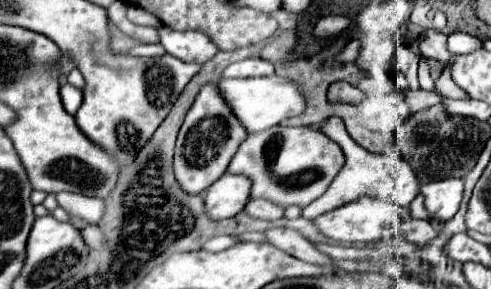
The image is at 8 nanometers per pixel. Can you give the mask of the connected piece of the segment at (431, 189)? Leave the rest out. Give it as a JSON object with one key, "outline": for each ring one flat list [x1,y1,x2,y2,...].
{"outline":[[443,179,425,185,421,189,421,195,425,195,425,207,429,209,431,215,449,221,459,211,463,191,465,191,463,179]]}

